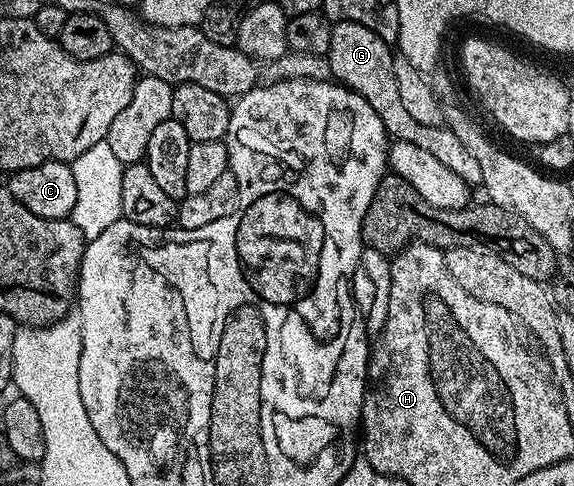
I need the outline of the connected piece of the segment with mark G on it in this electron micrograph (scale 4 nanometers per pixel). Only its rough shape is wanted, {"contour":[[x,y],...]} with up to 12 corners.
{"contour":[[332,22],[332,76],[392,140],[426,149],[467,184],[481,165],[448,127],[405,111],[392,44]]}

